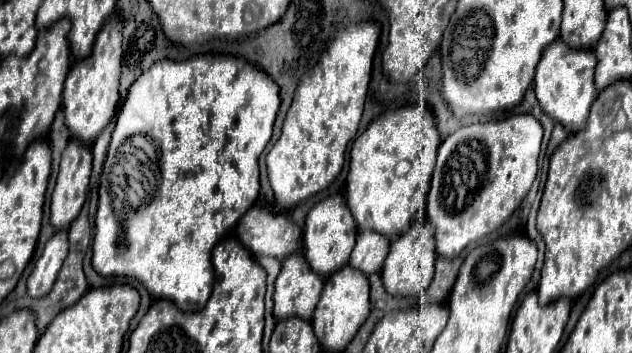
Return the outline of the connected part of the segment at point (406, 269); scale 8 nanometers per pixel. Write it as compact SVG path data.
M428 221L416 223L410 231L402 233L398 239L390 243L390 253L382 267L382 283L392 295L422 295L434 275L436 251L434 251L434 229Z

